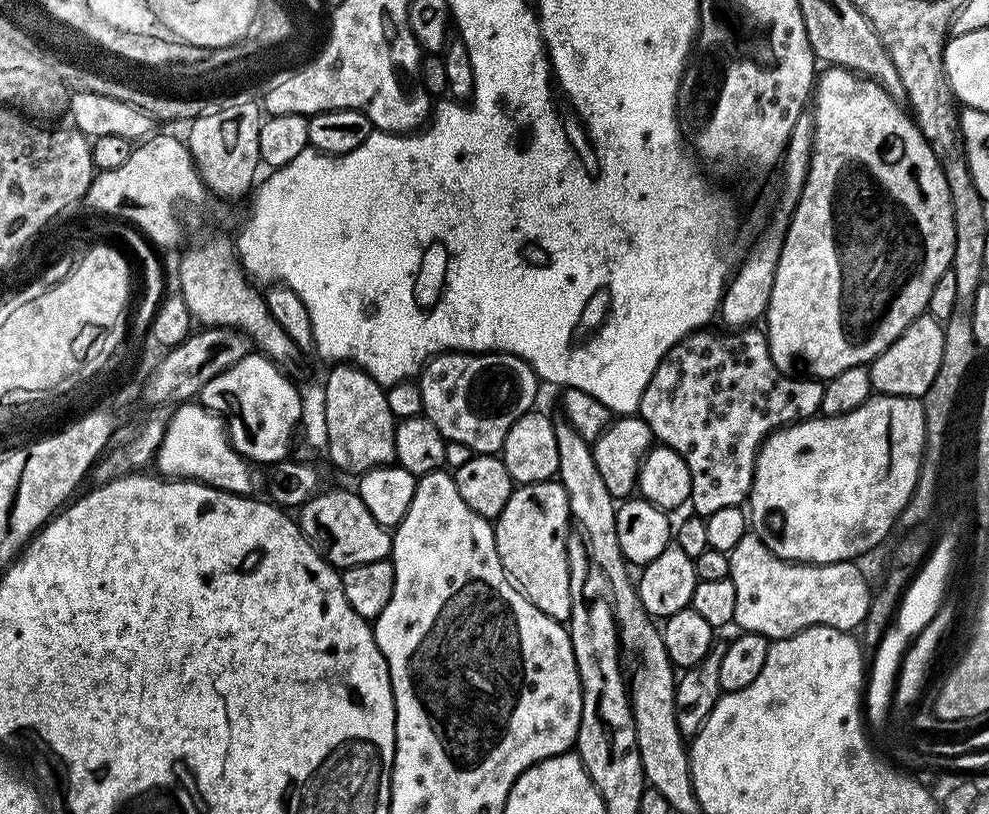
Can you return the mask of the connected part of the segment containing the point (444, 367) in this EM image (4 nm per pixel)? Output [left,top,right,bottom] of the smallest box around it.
[418,352,538,454]

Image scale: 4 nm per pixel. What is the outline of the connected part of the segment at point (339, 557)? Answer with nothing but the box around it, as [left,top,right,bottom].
[298,488,392,570]

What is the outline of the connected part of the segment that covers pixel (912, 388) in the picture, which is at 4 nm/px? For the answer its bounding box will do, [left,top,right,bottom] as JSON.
[868,314,944,398]

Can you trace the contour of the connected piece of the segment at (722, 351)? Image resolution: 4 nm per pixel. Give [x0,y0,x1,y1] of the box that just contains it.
[638,330,824,518]

